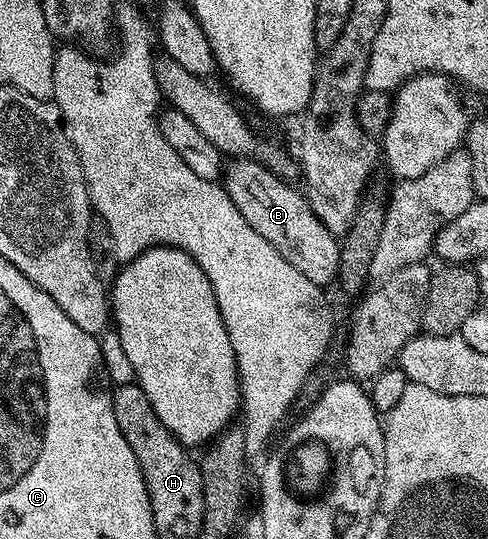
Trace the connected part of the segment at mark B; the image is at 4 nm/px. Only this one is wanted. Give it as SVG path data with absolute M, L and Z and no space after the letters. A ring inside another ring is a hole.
M235 157L231 163L222 168L221 186L227 190L233 205L241 212L241 217L249 221L297 273L301 273L309 281L321 288L327 283L334 284L339 274L339 244L340 240L313 213L306 194L302 190L290 187L290 182L276 175L270 167L253 157Z

